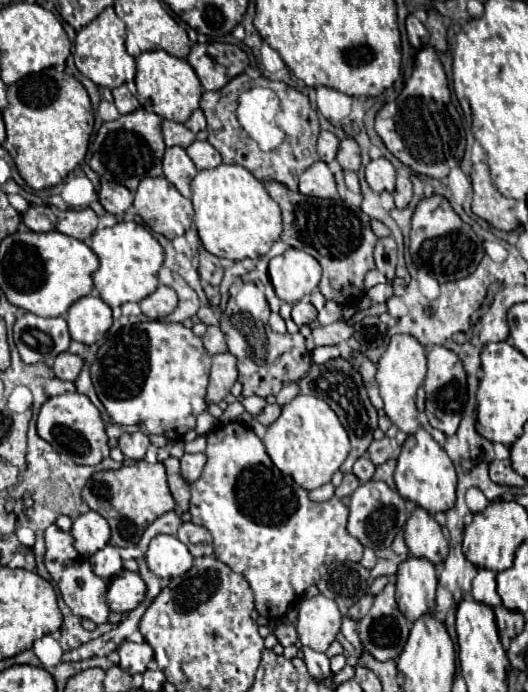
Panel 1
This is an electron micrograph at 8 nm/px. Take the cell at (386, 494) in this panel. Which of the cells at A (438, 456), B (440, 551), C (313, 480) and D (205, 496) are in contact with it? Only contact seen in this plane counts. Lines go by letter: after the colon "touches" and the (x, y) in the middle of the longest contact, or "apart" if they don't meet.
A: touches (401, 495)
B: touches (405, 522)
C: apart
D: touches (349, 532)

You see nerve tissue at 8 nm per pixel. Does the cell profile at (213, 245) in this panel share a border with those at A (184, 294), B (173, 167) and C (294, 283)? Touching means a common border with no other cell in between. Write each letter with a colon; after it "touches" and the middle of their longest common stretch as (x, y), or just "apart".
A: apart
B: touches (190, 181)
C: touches (270, 259)

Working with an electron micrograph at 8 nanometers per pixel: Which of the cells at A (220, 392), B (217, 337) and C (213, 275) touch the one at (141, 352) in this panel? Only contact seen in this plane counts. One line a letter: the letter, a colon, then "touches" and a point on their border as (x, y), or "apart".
A: touches (208, 382)
B: touches (205, 348)
C: apart

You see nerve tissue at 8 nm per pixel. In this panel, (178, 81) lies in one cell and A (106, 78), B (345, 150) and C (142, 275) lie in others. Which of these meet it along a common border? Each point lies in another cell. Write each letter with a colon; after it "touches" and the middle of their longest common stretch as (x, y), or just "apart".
A: touches (135, 70)
B: apart
C: apart

